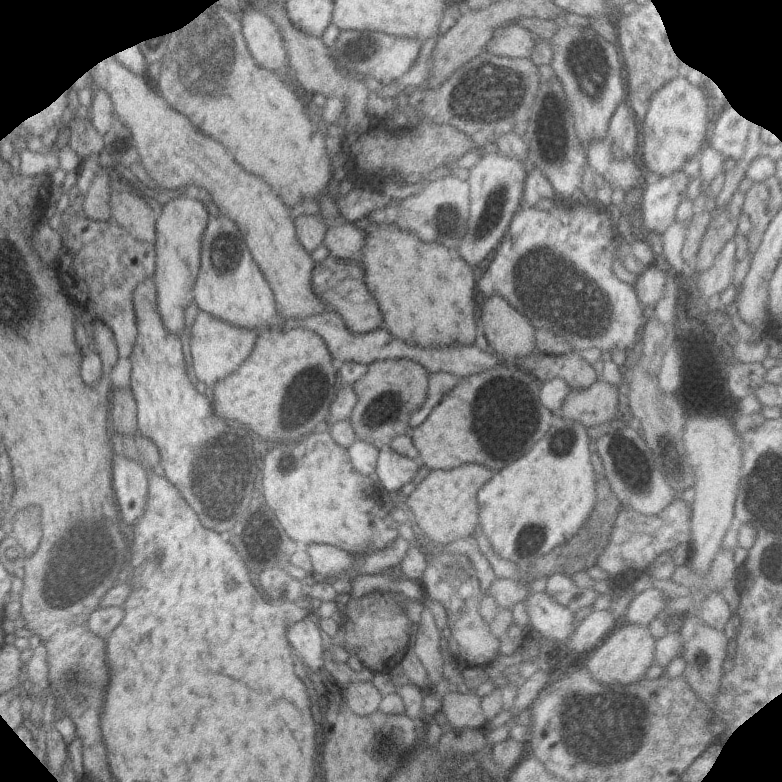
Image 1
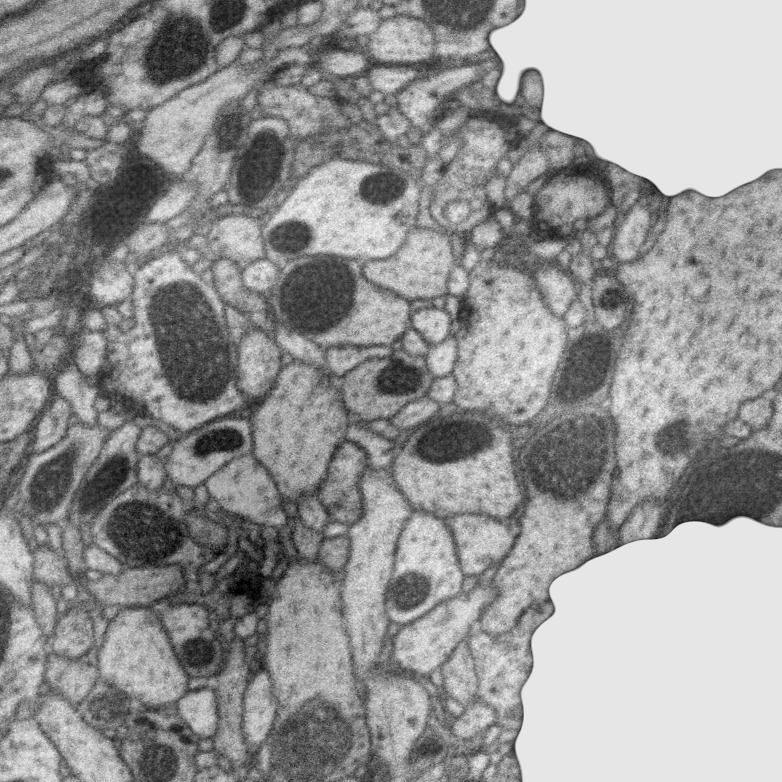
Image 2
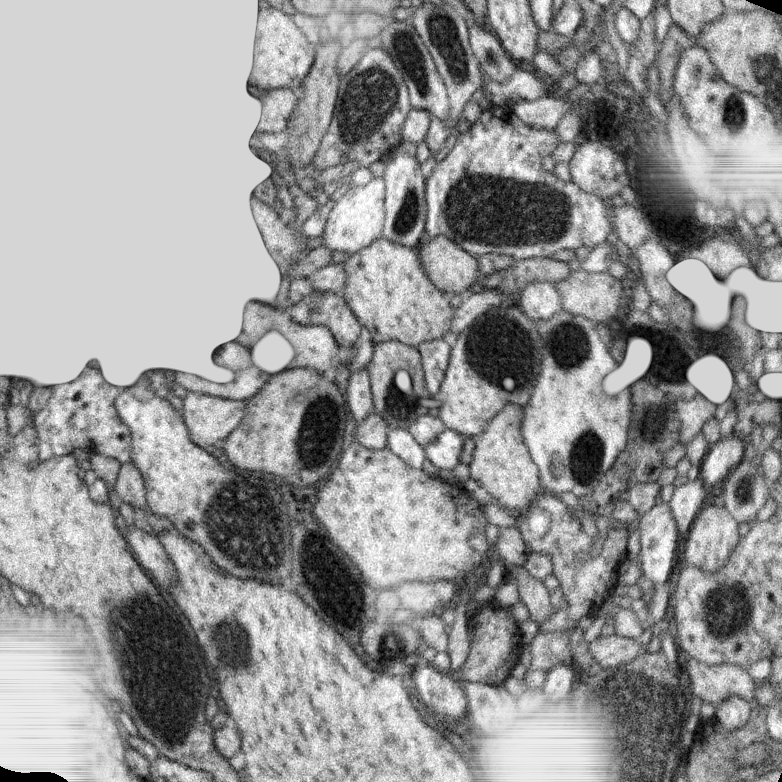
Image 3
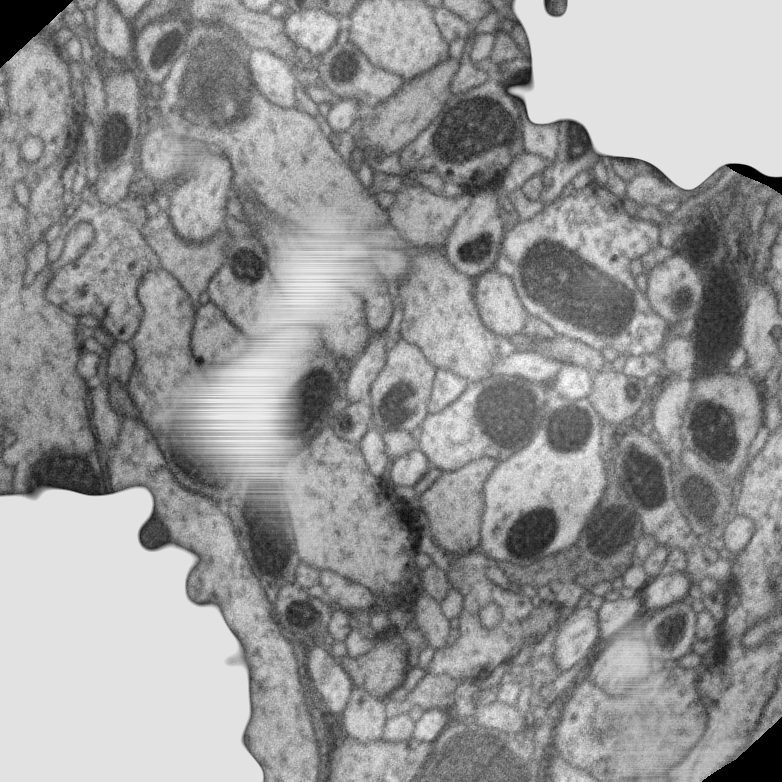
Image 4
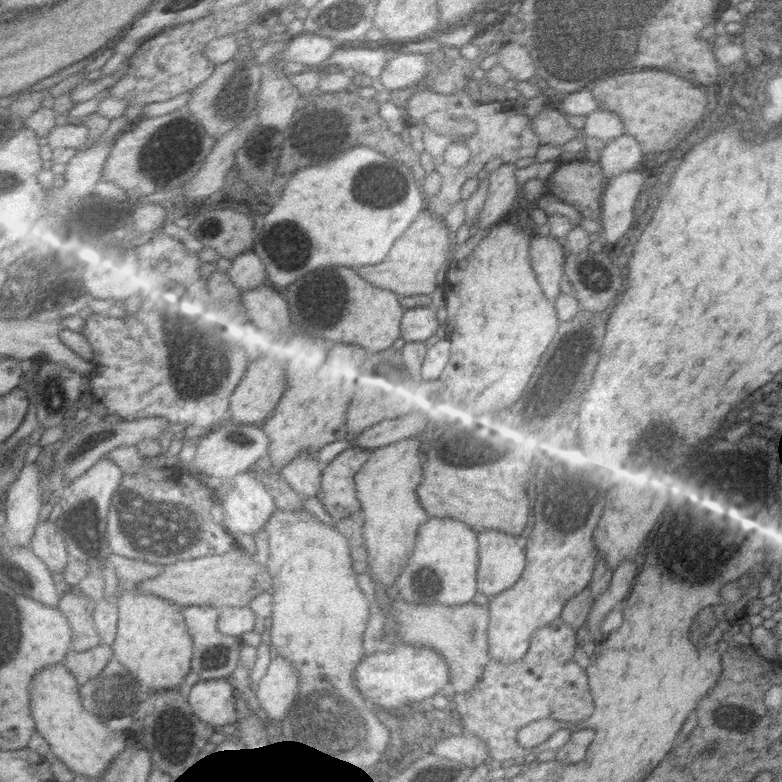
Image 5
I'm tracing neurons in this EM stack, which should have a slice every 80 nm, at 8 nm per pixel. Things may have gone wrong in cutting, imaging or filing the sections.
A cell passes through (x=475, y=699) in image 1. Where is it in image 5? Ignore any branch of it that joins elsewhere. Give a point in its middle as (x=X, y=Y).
(x=516, y=60)

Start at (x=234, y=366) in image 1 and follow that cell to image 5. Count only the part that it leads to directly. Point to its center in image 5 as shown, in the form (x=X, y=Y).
(x=500, y=559)

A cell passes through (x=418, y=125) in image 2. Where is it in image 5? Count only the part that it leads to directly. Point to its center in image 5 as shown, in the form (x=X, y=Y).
(x=402, y=70)

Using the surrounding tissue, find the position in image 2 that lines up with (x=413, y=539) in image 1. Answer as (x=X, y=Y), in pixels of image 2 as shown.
(x=468, y=259)

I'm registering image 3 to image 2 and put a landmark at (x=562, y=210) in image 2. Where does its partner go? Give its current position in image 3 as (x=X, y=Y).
(x=489, y=626)

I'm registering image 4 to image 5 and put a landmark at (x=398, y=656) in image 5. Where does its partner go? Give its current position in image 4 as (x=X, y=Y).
(x=218, y=197)

